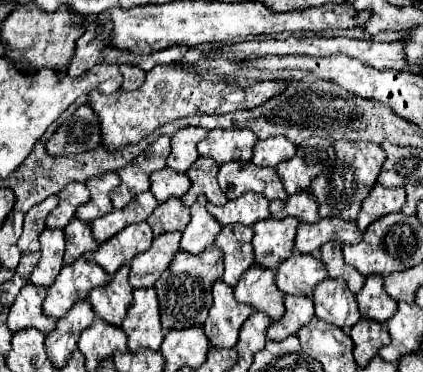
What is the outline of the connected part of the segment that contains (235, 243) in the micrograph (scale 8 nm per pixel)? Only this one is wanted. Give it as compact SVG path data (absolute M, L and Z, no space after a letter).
M229 225L223 227L221 233L215 239L215 245L225 255L225 273L223 281L227 285L237 285L239 277L245 273L245 269L255 261L253 259L253 229L245 225Z

